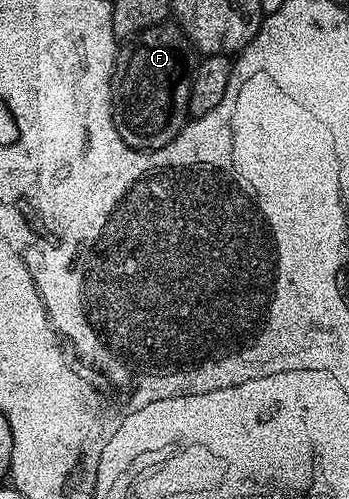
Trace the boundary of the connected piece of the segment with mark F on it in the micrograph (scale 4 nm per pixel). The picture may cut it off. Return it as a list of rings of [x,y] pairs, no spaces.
[[[176,23],[147,27],[118,48],[117,61],[113,65],[113,122],[129,146],[146,151],[161,149],[181,134],[191,117],[188,101],[191,99],[194,68],[195,50]]]

